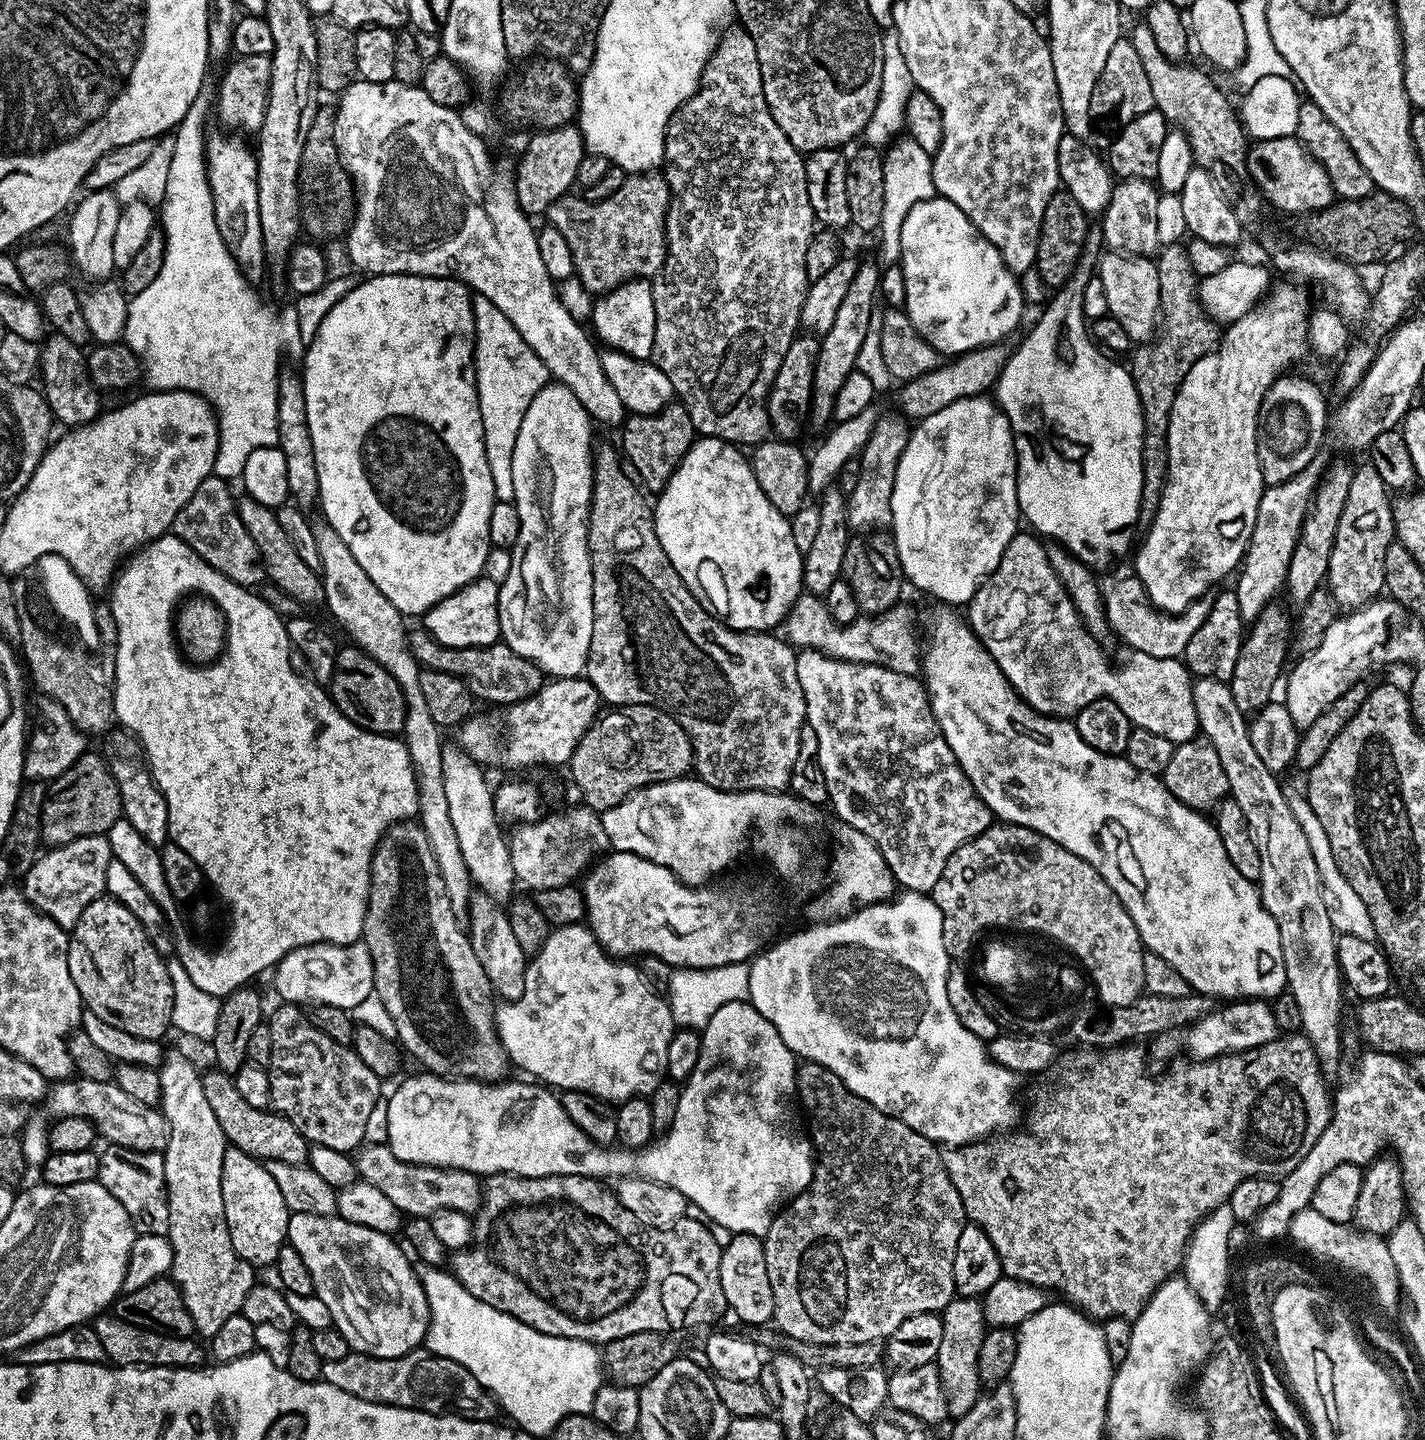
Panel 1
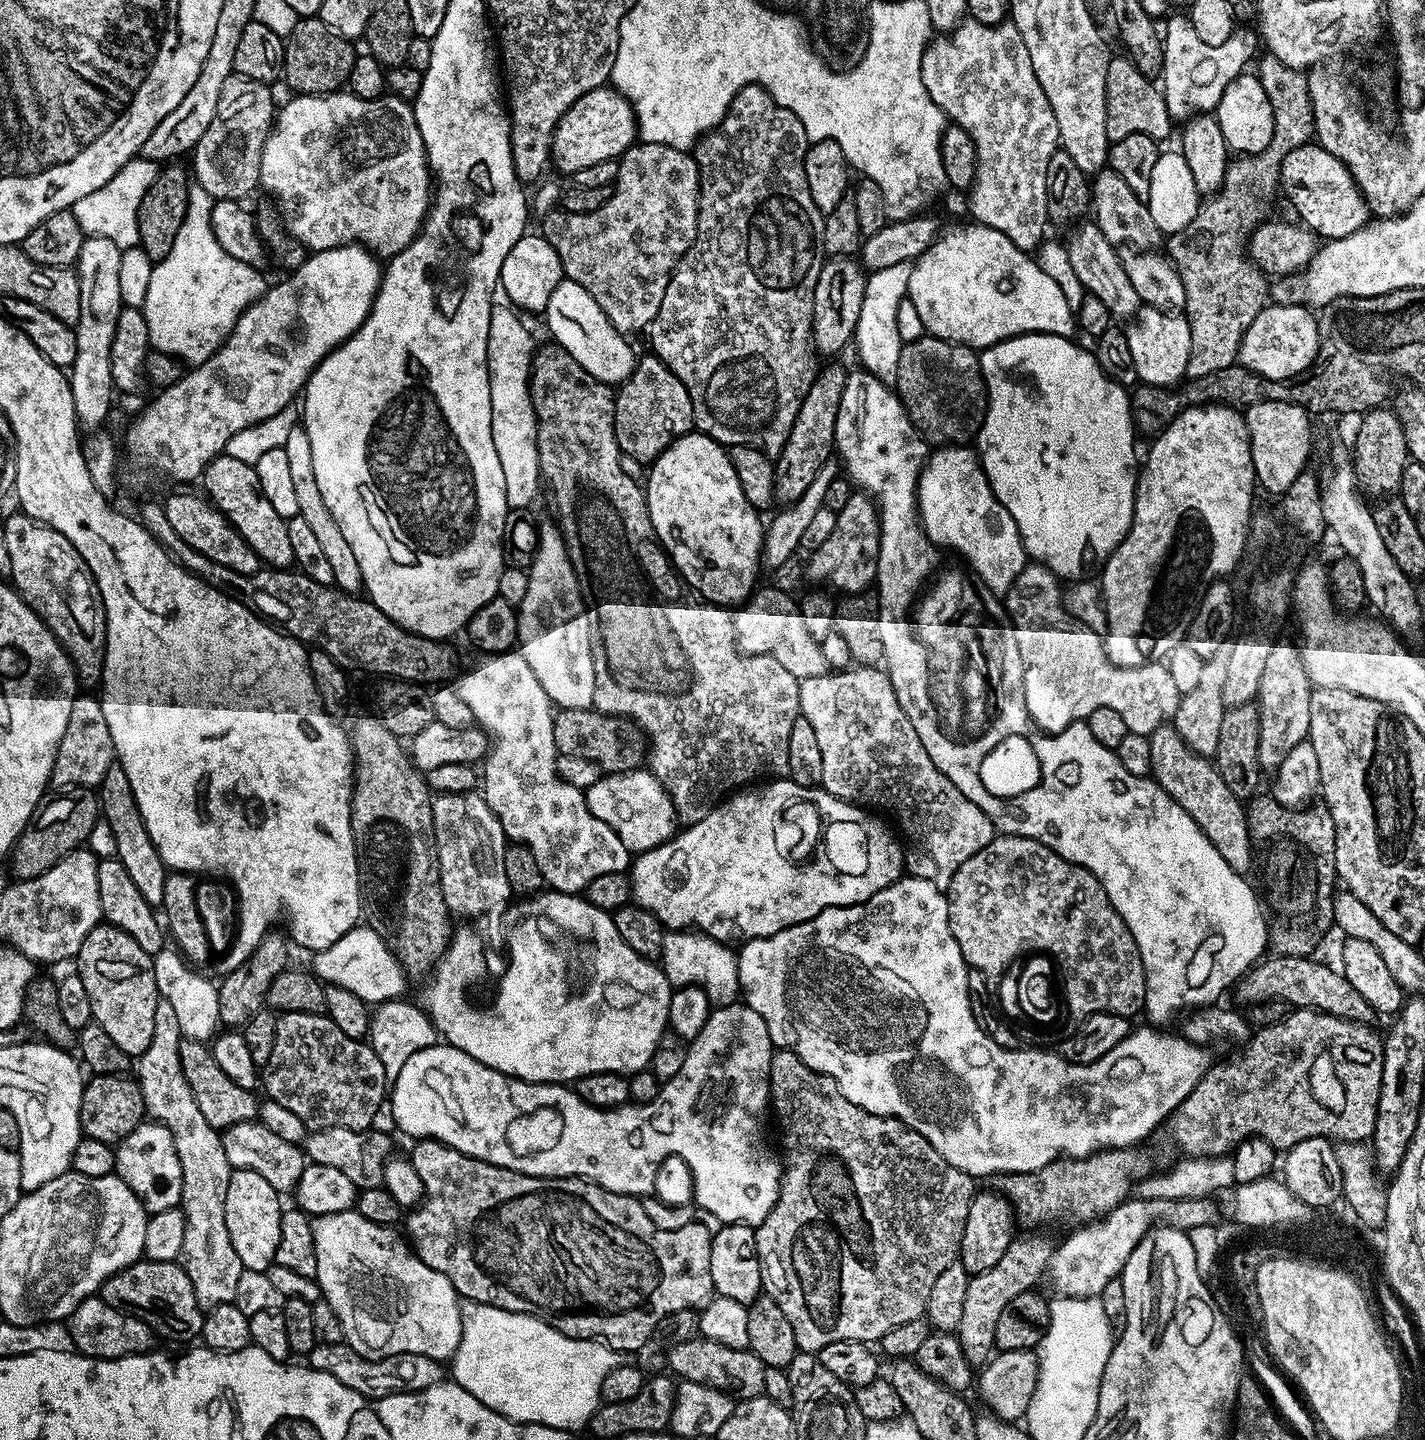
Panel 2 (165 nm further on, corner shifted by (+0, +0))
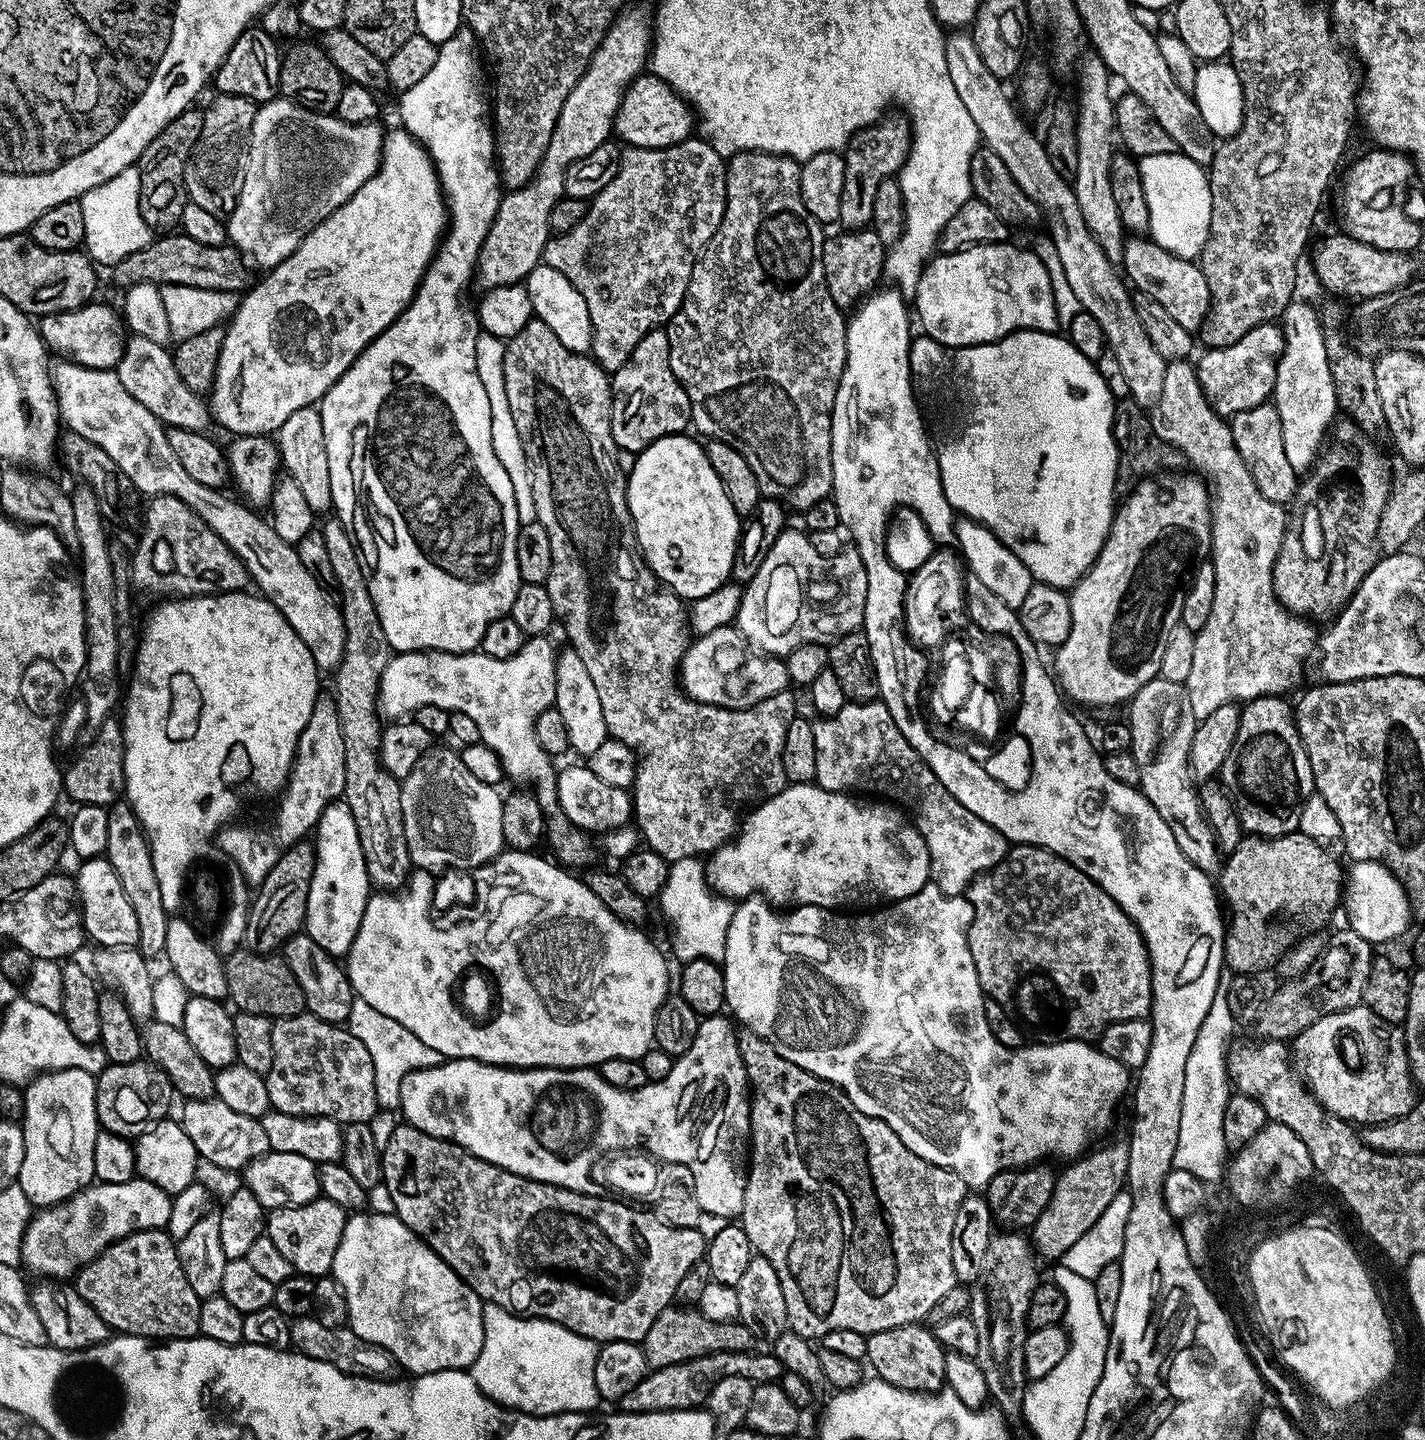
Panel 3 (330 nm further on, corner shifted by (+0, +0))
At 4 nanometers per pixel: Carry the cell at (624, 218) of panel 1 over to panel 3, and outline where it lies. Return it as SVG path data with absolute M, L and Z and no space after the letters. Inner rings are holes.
M689 138L665 148L625 147L620 154L620 165L618 166L618 174L614 174L614 182L610 182L610 186L606 186L606 190L602 190L597 196L592 197L588 212L582 218L582 222L578 222L578 226L574 226L574 230L561 236L553 235L546 242L542 257L543 263L558 270L558 274L565 276L576 287L578 294L582 294L582 298L586 298L586 310L590 310L590 326L592 327L590 355L605 372L611 374L618 371L628 361L634 346L638 346L640 339L647 332L667 325L668 321L672 319L672 315L682 306L696 259L700 257L704 247L714 238L714 234L722 222L722 214L726 210L727 177L728 166L725 157L719 156L708 145L708 141L703 138Z

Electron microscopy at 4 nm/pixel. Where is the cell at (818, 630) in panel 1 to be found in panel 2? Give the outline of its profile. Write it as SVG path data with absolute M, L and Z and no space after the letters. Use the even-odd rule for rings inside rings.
M762 588L735 609L732 625L740 651L750 656L778 658L778 662L782 662L782 666L786 666L786 670L790 670L799 681L829 675L820 642L810 638L802 623L799 603L795 599L792 601L780 588Z

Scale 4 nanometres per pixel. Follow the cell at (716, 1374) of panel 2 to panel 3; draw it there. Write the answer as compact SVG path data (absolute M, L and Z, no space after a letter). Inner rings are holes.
M669 1306L654 1318L654 1326L642 1341L644 1357L649 1369L662 1366L674 1366L678 1362L686 1362L690 1358L702 1358L702 1354L718 1354L719 1352L751 1352L758 1341L739 1319L728 1321L711 1321L695 1307Z

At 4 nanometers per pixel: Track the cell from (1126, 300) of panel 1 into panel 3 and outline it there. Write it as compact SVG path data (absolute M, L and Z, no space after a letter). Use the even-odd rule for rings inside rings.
M1188 362L1169 363L1168 373L1162 382L1162 394L1158 398L1158 402L1154 405L1154 416L1158 438L1162 438L1173 450L1179 452L1187 463L1189 460L1193 464L1191 467L1206 481L1212 502L1212 555L1210 562L1214 566L1214 578L1216 579L1216 585L1214 586L1214 606L1210 606L1210 618L1206 618L1206 626L1202 626L1202 630L1196 632L1194 659L1192 660L1190 669L1190 678L1186 685L1190 694L1190 707L1194 709L1194 718L1199 722L1210 718L1210 714L1214 714L1214 710L1218 710L1218 706L1222 706L1223 704L1247 702L1257 700L1260 696L1287 693L1286 690L1291 686L1292 680L1299 678L1300 671L1303 670L1304 663L1308 660L1308 655L1311 652L1313 655L1314 649L1318 644L1318 632L1315 632L1304 621L1307 619L1301 618L1299 615L1293 614L1285 609L1284 605L1277 600L1276 591L1272 585L1272 564L1280 552L1280 544L1284 541L1285 529L1287 529L1290 523L1289 513L1288 516L1284 513L1286 511L1285 505L1270 502L1270 498L1266 498L1266 494L1262 494L1262 490L1258 490L1258 486L1254 482L1254 478L1250 474L1250 470L1246 466L1242 454L1238 454L1238 446L1234 444L1231 423L1225 417L1216 413L1208 403L1208 398L1203 392L1202 386L1199 384L1199 378L1196 376L1196 369L1191 363L1189 365Z

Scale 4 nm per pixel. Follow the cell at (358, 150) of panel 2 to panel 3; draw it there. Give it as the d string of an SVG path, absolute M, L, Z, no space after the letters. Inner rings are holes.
M277 98L263 101L257 107L256 117L254 118L252 137L250 138L250 146L248 147L246 178L242 182L242 194L238 198L236 209L234 209L232 215L227 217L226 220L228 240L238 249L240 255L251 261L257 269L260 267L264 268L263 270L277 268L286 258L290 258L290 254L294 254L294 250L300 245L302 238L306 238L306 234L310 234L310 230L314 230L314 226L318 226L318 222L330 218L330 214L334 214L334 210L338 210L338 206L345 204L380 169L380 153L384 150L386 132L385 129L380 129L378 125L379 123L376 122L371 124L351 124L345 120L340 120L334 114L312 112L309 108L304 108L301 104L295 104L293 100Z

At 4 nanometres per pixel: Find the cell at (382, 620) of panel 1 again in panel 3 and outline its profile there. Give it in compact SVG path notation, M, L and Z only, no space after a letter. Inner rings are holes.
M309 406L302 410L294 410L286 422L275 432L274 441L280 452L280 463L287 479L298 485L298 490L306 498L310 510L314 514L329 511L332 508L330 494L330 458L326 458L326 434L322 434L322 418L320 409Z

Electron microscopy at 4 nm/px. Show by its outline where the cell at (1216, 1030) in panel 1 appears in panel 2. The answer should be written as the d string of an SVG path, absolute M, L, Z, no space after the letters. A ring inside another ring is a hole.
M907 874L901 876L899 880L896 880L890 886L886 886L886 890L878 890L878 894L871 896L865 904L852 904L849 908L827 908L826 910L822 910L822 914L818 914L814 918L810 918L801 924L784 928L778 934L747 941L738 952L738 978L740 979L740 991L742 993L743 1003L749 1004L754 1010L758 1010L758 1014L762 1014L762 1018L766 1022L766 1030L770 1030L770 1038L777 1049L790 1048L794 1054L798 1054L798 1058L802 1058L802 1062L806 1062L806 1066L810 1066L815 1072L821 1072L824 1076L829 1076L842 1090L842 1094L846 1094L846 1098L850 1098L850 1102L854 1102L854 1106L862 1106L862 1110L866 1110L870 1114L892 1116L895 1120L902 1121L906 1127L914 1129L918 1134L922 1134L922 1138L926 1138L926 1142L930 1142L930 1146L934 1146L934 1150L938 1150L938 1154L942 1154L942 1158L946 1158L946 1162L950 1162L950 1166L958 1166L958 1170L962 1170L967 1176L973 1178L979 1178L979 1176L995 1178L1009 1172L1037 1172L1038 1170L1042 1170L1047 1164L1053 1164L1061 1158L1085 1160L1087 1156L1092 1156L1096 1152L1102 1152L1105 1148L1131 1148L1133 1146L1143 1145L1145 1143L1143 1140L1163 1120L1165 1123L1171 1117L1172 1113L1180 1107L1183 1100L1188 1097L1190 1090L1194 1090L1194 1086L1198 1086L1198 1082L1214 1063L1214 1057L1208 1053L1210 1051L1207 1047L1185 1040L1180 1034L1167 1036L1164 1033L1167 1031L1157 1030L1152 1026L1143 1026L1144 1028L1138 1029L1137 1032L1136 1029L1129 1031L1126 1039L1118 1042L1118 1046L1114 1046L1114 1050L1110 1050L1110 1054L1098 1058L1098 1062L1090 1062L1089 1064L1069 1064L1068 1061L1061 1058L1059 1051L1056 1050L1052 1050L1052 1052L1039 1052L1036 1048L1023 1048L1023 1046L1003 1048L1002 1046L998 1046L998 1042L994 1042L994 1038L990 1038L984 1033L982 1026L974 1018L974 1010L970 1006L970 994L968 993L968 970L969 966L964 960L962 950L958 946L958 942L954 942L954 934L950 930L947 895L938 886L934 886L930 882L926 882L917 876Z

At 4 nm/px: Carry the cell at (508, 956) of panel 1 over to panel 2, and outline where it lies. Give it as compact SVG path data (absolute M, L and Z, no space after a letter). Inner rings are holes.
M479 791L437 795L432 802L432 838L436 842L442 898L453 917L484 916L509 907L508 898L513 893L503 865L506 837L494 810Z

